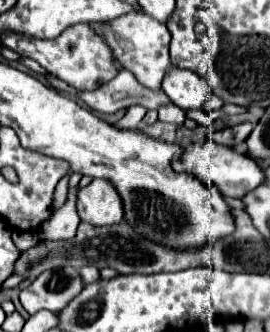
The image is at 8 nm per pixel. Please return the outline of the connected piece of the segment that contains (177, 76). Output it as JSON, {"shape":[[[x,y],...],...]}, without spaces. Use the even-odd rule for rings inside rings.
{"shape":[[[175,66],[165,74],[161,88],[171,98],[171,102],[183,110],[203,108],[205,100],[209,98],[209,88],[201,78],[197,78],[197,74]]]}

